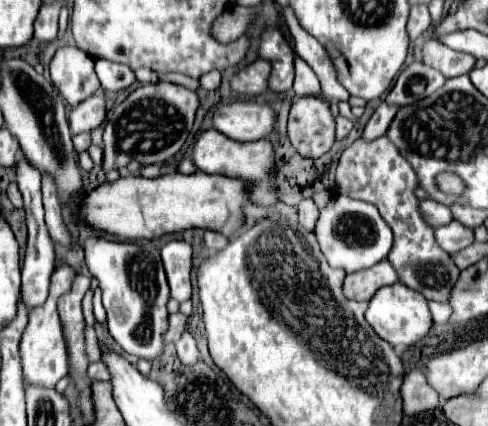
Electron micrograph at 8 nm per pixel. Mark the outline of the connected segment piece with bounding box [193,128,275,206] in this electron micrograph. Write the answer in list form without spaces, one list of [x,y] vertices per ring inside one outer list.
[[[205,130],[195,146],[193,146],[193,164],[197,166],[197,170],[207,172],[207,174],[225,174],[225,176],[235,176],[235,178],[243,178],[247,182],[253,184],[251,188],[251,200],[271,206],[275,202],[275,184],[271,178],[271,166],[273,166],[273,146],[267,138],[255,140],[255,142],[237,142],[227,138],[225,134],[217,132],[217,130]]]

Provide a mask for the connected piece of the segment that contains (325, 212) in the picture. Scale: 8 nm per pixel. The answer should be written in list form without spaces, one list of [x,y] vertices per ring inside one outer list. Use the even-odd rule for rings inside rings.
[[[333,196],[331,202],[321,210],[315,236],[329,264],[347,270],[349,274],[381,262],[393,248],[393,232],[383,222],[379,210],[369,202],[351,200],[347,196]]]

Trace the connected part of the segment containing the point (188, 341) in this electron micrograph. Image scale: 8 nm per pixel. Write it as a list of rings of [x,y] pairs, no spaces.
[[[189,330],[183,332],[183,336],[179,338],[179,342],[175,344],[177,346],[177,356],[183,364],[195,364],[197,358],[199,358],[199,350],[197,350],[197,344],[195,344],[195,338],[191,336]]]

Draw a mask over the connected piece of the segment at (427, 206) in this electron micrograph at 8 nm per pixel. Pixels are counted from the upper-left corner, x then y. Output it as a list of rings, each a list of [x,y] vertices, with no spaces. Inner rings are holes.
[[[419,200],[419,210],[421,210],[423,220],[433,228],[441,226],[441,224],[449,224],[453,220],[451,210],[443,204],[433,202],[433,200]]]

